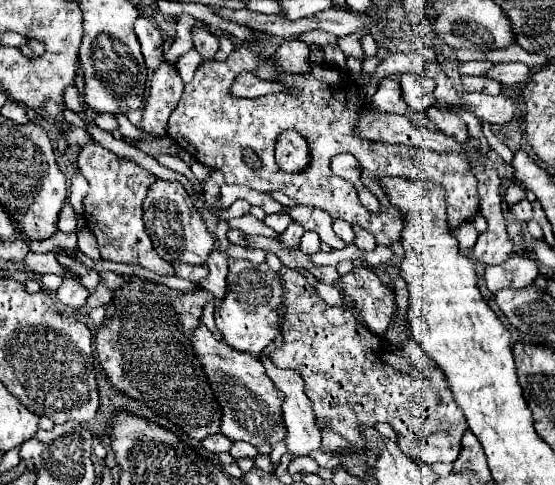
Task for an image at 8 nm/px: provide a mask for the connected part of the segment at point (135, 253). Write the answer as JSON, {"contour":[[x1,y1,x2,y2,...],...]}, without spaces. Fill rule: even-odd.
{"contour":[[89,143,81,149,79,157,79,171,89,181,89,193,83,199,85,207,85,225,87,229,97,237,101,257,117,263,129,263,129,265,141,265,145,269,151,269,157,275,175,275,175,269,171,263,161,259,149,235,145,233,143,219,141,219,141,205,147,197,147,189,151,183,157,181,157,177,137,163,115,155,113,151,101,147,99,143]]}

